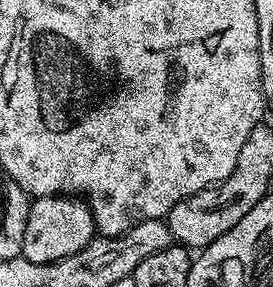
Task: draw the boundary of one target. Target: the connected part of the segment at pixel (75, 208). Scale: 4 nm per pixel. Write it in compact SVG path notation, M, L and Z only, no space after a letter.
M45 196L44 198L34 199L28 205L27 219L25 220L25 240L23 241L22 257L33 264L49 264L61 260L65 256L73 256L81 252L91 243L92 238L96 237L95 217L91 215L91 209L88 208L86 201L80 200L75 196Z

